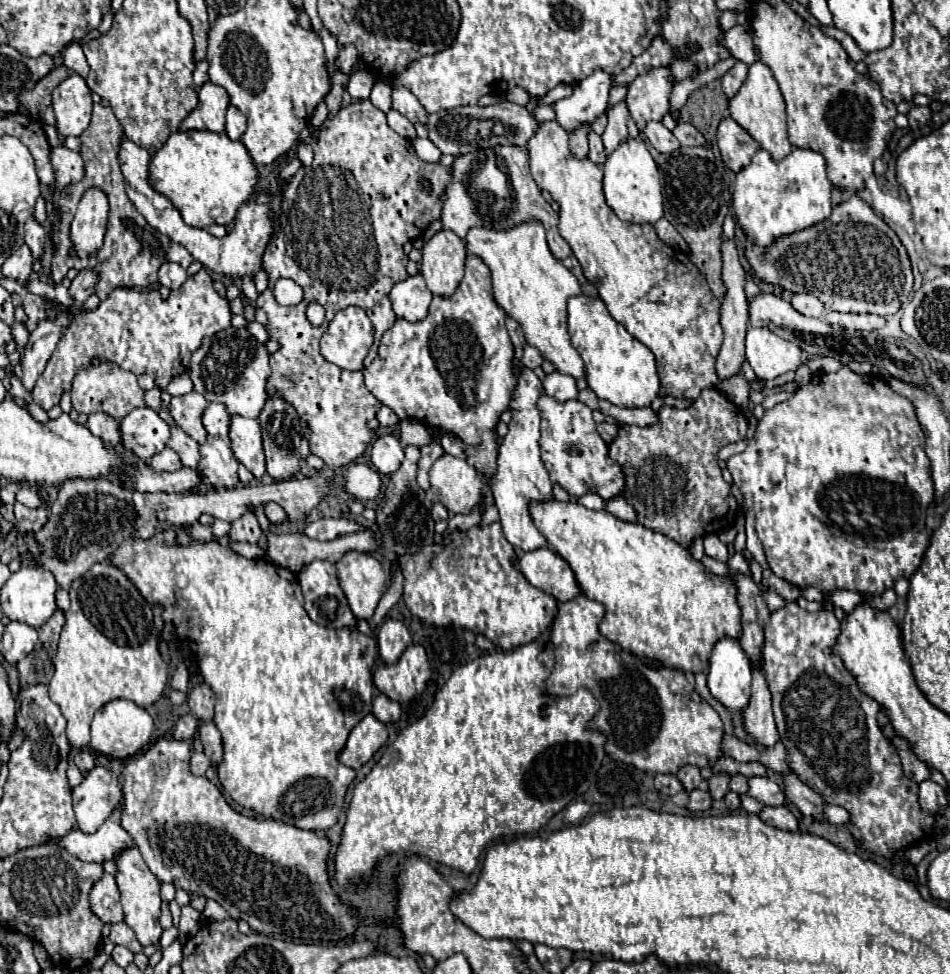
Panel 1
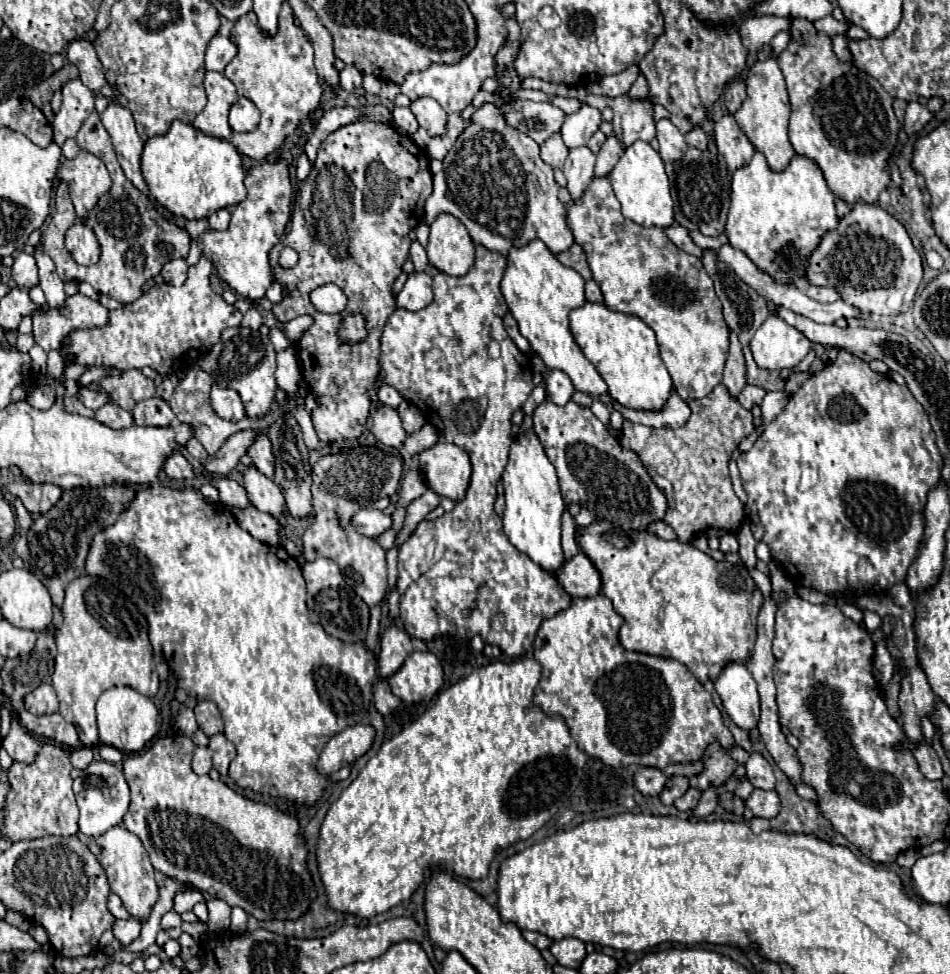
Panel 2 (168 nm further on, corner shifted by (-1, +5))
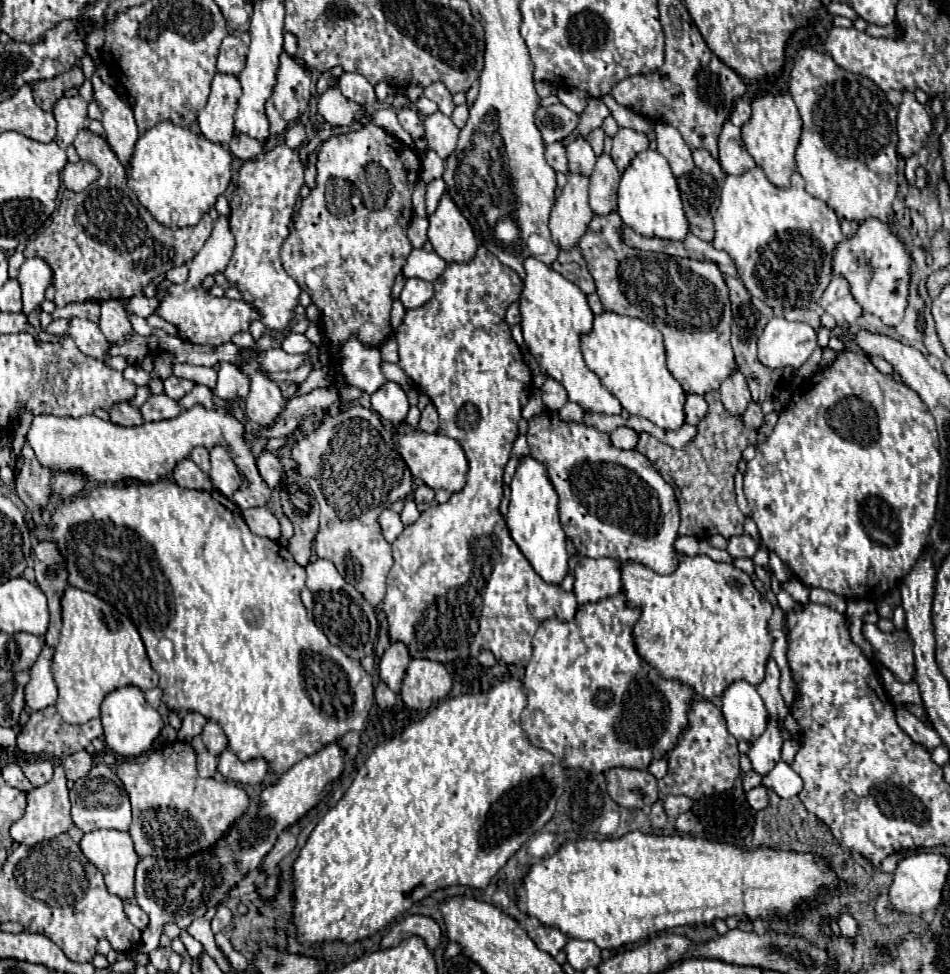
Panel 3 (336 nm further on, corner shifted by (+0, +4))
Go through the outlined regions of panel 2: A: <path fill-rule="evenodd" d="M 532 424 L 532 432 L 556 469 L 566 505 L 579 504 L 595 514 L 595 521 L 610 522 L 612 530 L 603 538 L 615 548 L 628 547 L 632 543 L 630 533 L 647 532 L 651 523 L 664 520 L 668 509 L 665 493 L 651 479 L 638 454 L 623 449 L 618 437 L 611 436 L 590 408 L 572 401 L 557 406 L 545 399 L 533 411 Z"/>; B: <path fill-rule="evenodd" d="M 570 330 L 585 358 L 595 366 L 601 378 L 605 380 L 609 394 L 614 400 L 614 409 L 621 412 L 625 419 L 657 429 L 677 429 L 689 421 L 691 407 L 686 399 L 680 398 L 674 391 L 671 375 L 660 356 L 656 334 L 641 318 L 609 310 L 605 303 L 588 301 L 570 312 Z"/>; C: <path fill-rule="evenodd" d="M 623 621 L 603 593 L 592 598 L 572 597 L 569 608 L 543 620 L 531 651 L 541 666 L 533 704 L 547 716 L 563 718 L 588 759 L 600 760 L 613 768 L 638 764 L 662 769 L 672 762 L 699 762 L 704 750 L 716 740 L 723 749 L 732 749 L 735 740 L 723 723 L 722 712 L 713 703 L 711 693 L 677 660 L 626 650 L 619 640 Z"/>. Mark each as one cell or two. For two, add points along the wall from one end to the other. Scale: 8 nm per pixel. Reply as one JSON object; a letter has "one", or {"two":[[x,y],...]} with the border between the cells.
{"A":"one","B":{"two":[[674,391],[663,407],[656,411],[626,408],[617,402],[614,403]]},"C":"one"}

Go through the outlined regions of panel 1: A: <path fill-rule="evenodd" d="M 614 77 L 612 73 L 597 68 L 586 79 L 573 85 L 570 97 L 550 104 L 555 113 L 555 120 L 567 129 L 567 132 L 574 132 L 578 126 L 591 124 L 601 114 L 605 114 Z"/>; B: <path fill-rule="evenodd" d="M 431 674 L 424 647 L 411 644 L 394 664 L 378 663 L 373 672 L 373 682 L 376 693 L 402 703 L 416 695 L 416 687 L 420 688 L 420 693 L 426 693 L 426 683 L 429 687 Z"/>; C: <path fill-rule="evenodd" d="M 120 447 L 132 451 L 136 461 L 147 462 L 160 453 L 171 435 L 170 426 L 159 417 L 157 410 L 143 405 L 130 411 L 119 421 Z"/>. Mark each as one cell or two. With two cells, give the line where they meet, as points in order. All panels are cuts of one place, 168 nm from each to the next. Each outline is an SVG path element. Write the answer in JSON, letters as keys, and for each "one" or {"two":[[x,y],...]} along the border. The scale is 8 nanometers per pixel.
{"A":"one","B":"one","C":"one"}

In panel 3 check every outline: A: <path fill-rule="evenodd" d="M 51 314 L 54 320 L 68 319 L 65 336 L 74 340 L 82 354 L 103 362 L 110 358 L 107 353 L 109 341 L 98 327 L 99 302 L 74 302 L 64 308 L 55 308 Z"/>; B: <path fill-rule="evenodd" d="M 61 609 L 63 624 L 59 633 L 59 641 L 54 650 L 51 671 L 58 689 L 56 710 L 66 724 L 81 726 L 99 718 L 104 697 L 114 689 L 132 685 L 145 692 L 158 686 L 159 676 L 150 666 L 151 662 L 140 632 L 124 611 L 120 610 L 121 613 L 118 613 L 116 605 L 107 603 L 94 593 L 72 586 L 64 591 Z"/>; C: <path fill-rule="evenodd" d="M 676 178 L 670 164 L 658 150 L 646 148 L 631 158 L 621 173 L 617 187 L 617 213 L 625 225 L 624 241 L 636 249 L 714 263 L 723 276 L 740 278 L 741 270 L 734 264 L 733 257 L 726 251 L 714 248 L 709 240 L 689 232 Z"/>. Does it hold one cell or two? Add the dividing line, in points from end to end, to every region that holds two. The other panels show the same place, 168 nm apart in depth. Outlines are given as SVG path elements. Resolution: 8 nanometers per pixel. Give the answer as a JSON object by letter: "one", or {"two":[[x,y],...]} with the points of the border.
{"A":{"two":[[68,319],[70,316],[79,316],[93,320],[97,324]]},"B":"one","C":{"two":[[625,226],[645,236],[674,240],[680,240],[689,232]]}}

